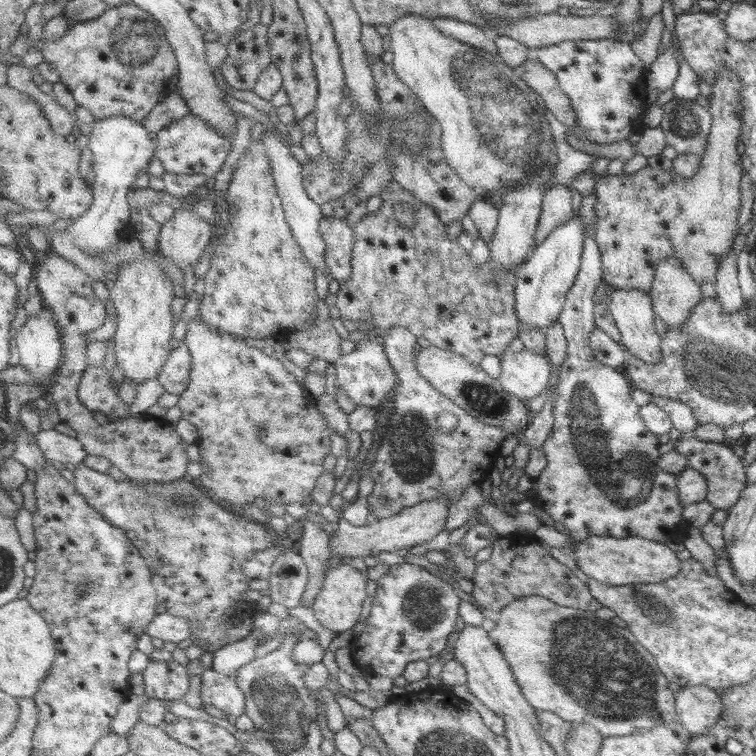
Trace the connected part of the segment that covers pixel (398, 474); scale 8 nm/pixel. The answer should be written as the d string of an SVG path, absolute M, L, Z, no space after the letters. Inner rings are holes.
M395 326L390 334L385 337L385 351L388 353L400 382L396 390L394 400L394 414L390 420L390 428L384 436L378 456L371 468L371 474L375 486L374 493L368 497L373 512L373 520L380 520L396 516L404 508L419 505L422 502L430 502L434 498L448 498L449 505L462 500L466 490L470 486L481 487L486 478L495 468L496 458L500 456L501 445L508 435L496 426L489 426L480 422L474 415L448 398L441 390L438 390L421 372L416 364L416 353L419 349L418 337L404 326ZM443 412L454 414L458 418L458 426L448 434L444 434L438 426L438 416ZM382 496L388 497L390 503L384 504Z

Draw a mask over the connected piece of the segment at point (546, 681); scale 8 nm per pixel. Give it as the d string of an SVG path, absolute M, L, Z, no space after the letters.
M538 595L522 597L507 604L500 612L500 618L492 626L488 626L492 640L503 651L507 661L511 665L511 670L515 675L516 682L523 692L524 698L536 710L550 711L568 722L582 722L592 725L603 737L619 737L632 734L636 729L651 729L657 724L666 723L669 725L677 718L676 698L671 689L668 688L669 680L661 674L656 659L637 641L637 638L626 627L618 627L609 620L598 618L591 610L580 610L560 606L547 598Z

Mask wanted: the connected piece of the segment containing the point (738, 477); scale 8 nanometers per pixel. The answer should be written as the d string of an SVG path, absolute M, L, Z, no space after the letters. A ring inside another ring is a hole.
M694 435L682 436L677 440L677 444L672 452L678 452L680 456L686 458L686 466L698 470L704 480L706 480L706 500L713 507L726 510L732 508L742 491L746 488L746 470L742 464L742 459L734 454L727 443L716 444L716 442L704 442Z

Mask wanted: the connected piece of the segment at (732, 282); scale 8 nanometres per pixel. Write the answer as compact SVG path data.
M730 250L719 262L715 282L716 298L728 314L736 312L745 304L737 274L737 256Z

